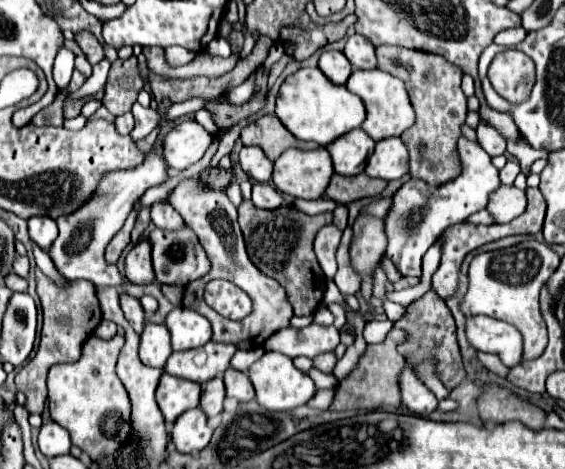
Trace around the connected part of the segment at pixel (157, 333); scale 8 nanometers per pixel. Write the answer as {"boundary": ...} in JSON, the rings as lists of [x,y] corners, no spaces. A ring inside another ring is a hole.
{"boundary":[[[146,323],[140,335],[140,347],[138,347],[140,361],[144,365],[164,369],[170,353],[172,353],[172,347],[170,347],[170,335],[168,335],[166,325]]]}

